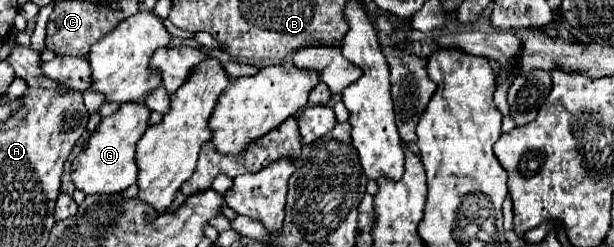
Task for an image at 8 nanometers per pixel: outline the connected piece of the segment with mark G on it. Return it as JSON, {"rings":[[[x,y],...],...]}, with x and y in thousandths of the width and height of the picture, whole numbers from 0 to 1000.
{"rings":[[[199,417],[186,466],[169,474],[163,490],[134,628],[124,644],[124,668],[117,668],[121,676],[117,733],[130,773],[137,773],[140,789],[195,781],[208,765],[215,741],[221,741],[225,725],[225,668],[218,660],[221,579],[241,514],[244,457],[248,449],[238,433],[238,417]]]}

